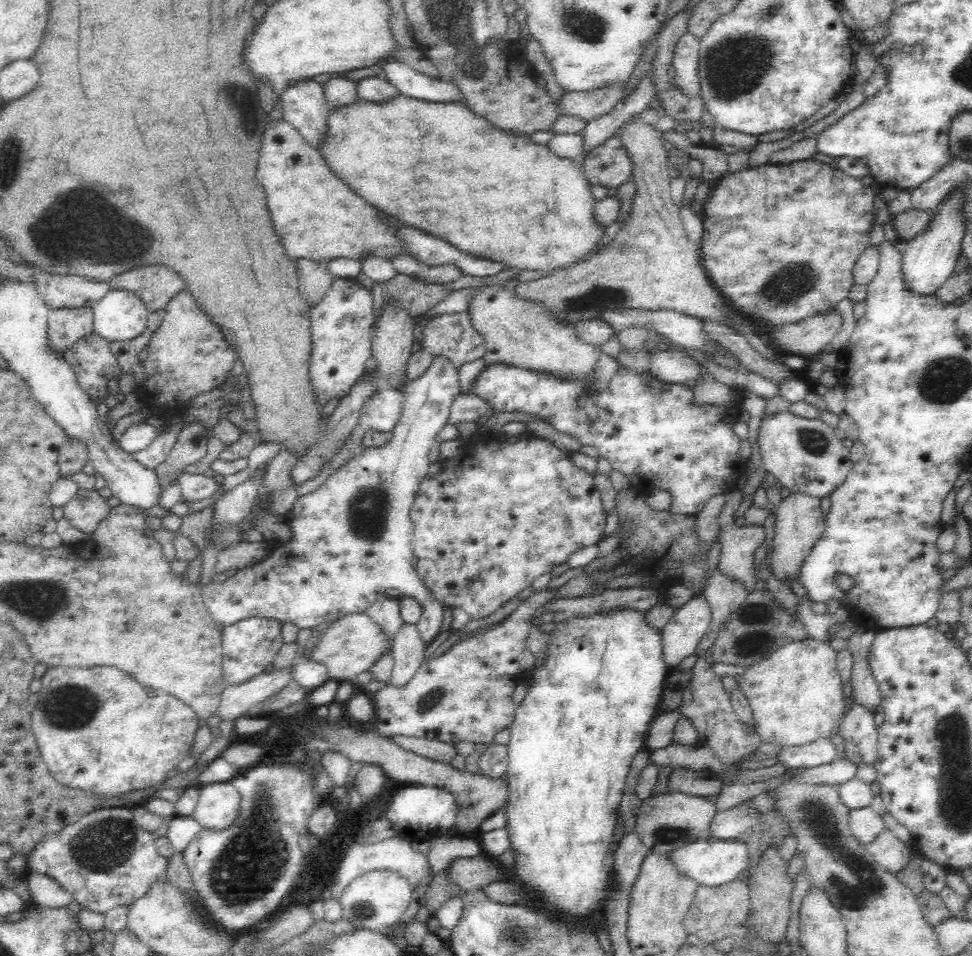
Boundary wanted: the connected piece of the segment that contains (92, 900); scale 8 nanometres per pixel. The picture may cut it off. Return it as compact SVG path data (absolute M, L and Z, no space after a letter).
M130 806L100 807L78 822L47 834L30 852L30 872L51 876L84 908L105 913L120 904L132 904L146 894L152 882L167 876L168 859L158 855L152 833L134 824Z

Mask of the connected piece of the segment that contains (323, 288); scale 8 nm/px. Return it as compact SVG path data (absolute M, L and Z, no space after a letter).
M307 259L297 260L299 291L308 306L317 305L331 287L334 277L323 262Z

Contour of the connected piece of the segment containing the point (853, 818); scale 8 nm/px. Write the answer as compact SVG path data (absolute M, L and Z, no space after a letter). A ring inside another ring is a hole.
M871 806L848 812L848 827L854 839L864 845L872 842L885 829L882 816Z

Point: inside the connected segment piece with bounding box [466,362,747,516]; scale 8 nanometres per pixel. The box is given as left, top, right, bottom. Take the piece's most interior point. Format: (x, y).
(651, 431)

